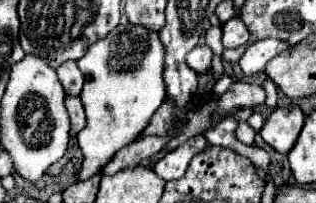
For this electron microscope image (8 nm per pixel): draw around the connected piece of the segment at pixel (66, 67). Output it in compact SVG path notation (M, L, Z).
M64 62L62 66L56 68L56 74L58 74L58 78L60 78L68 96L80 96L84 78L82 78L82 72L78 70L76 62Z

